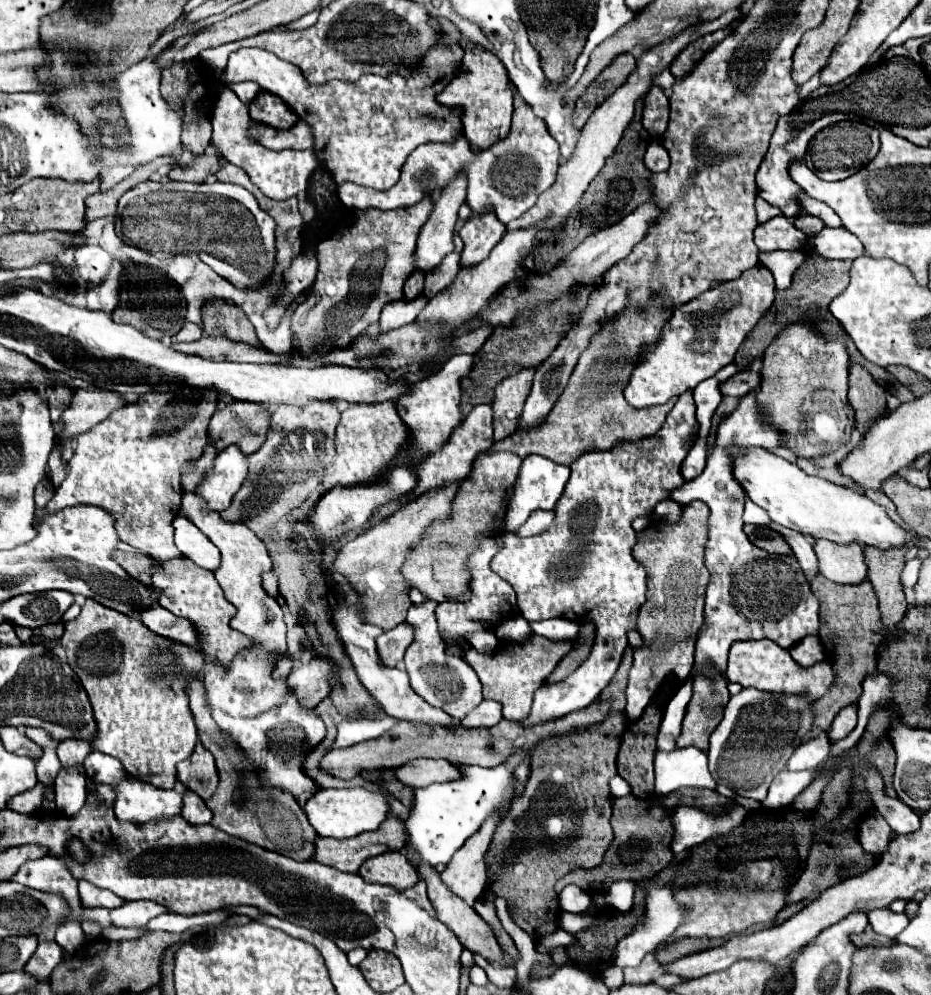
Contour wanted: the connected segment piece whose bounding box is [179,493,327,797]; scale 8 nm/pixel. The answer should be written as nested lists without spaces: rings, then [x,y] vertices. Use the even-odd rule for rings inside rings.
[[[183,495],[181,515],[191,519],[221,551],[221,565],[215,571],[225,597],[235,605],[237,613],[231,619],[235,631],[251,637],[253,643],[259,643],[255,651],[241,651],[231,661],[231,667],[215,667],[215,663],[203,663],[203,683],[205,699],[211,707],[211,717],[221,731],[235,739],[237,747],[245,753],[247,761],[253,765],[253,771],[259,775],[263,789],[281,789],[299,797],[307,793],[309,797],[319,791],[315,779],[311,779],[305,769],[305,757],[325,739],[327,727],[317,715],[315,707],[303,707],[299,697],[291,687],[285,685],[285,679],[273,679],[271,667],[275,667],[275,655],[291,655],[287,649],[287,627],[283,621],[281,605],[275,597],[263,591],[263,571],[271,571],[271,559],[263,541],[245,527],[241,521],[225,521],[219,513],[207,511],[205,503],[193,495]]]

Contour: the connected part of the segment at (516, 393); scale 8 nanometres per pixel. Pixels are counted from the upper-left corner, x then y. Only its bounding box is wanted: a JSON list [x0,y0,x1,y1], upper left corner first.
[493,369,535,441]

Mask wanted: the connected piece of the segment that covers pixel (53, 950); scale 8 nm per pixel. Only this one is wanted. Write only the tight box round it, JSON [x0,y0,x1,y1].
[25,941,63,979]

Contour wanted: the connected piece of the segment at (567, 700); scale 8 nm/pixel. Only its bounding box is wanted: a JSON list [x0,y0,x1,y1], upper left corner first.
[491,391,699,727]

